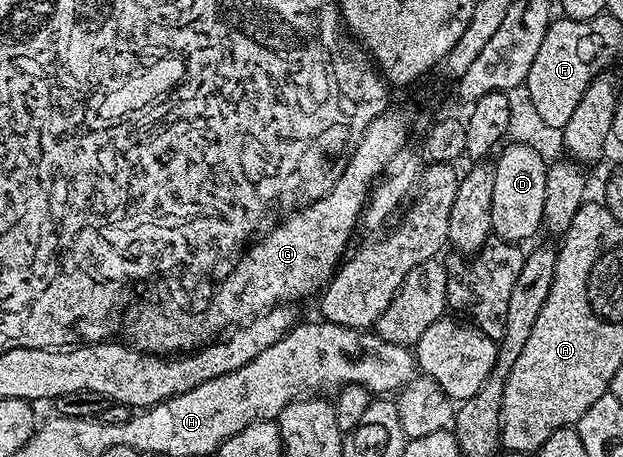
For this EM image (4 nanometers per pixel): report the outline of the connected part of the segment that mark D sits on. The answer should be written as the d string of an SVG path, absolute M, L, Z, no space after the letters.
M512 141L508 142L498 155L499 160L494 160L493 163L495 180L493 181L491 229L500 239L506 239L509 243L522 244L523 239L531 239L535 234L540 234L543 226L549 163L543 160L541 154L537 153L531 145Z

